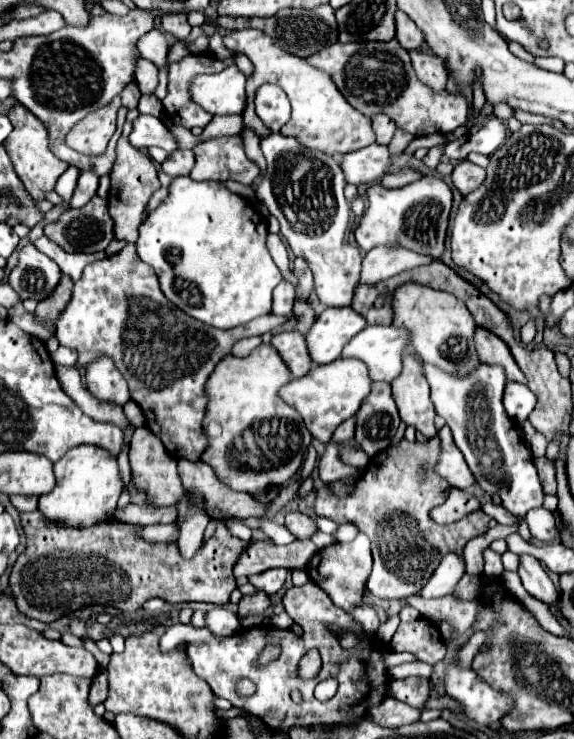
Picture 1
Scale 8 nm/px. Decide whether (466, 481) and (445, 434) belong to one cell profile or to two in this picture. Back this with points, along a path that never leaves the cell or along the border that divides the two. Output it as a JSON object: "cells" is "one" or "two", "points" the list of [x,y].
{"cells":"one","points":[[453,458]]}

